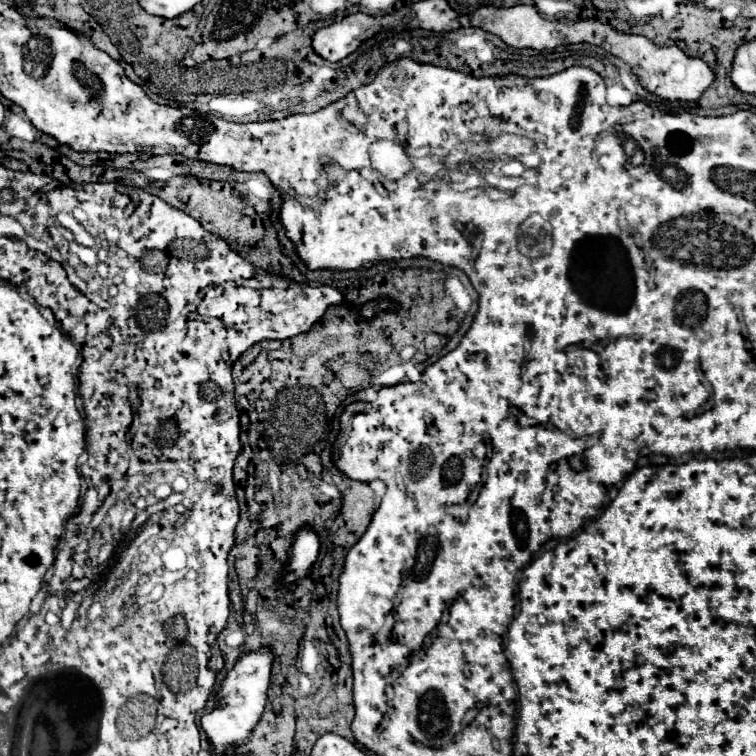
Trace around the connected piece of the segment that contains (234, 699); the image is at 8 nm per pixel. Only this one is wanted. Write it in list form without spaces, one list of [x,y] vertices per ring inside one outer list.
[[[267,648],[243,654],[237,660],[235,668],[223,680],[221,690],[217,692],[217,696],[225,696],[225,700],[221,700],[223,708],[215,708],[213,712],[209,712],[201,718],[201,728],[207,732],[209,744],[213,744],[217,754],[231,752],[231,748],[235,744],[241,744],[243,740],[247,740],[253,726],[259,722],[259,716],[263,714],[265,702],[267,702],[271,662],[273,662],[273,656],[271,656],[271,652],[267,652]]]

